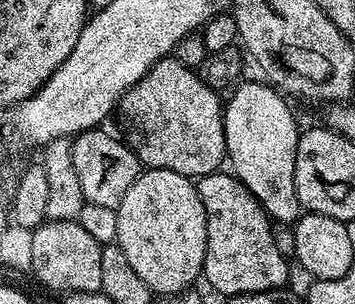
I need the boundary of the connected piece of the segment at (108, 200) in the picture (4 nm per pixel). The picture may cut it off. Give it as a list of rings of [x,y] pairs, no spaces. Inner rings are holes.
[[[97,127],[71,138],[74,171],[78,174],[78,184],[82,187],[85,202],[112,209],[119,207],[126,191],[134,187],[142,172],[136,152],[128,146],[127,141],[116,137],[111,137],[104,127]]]

